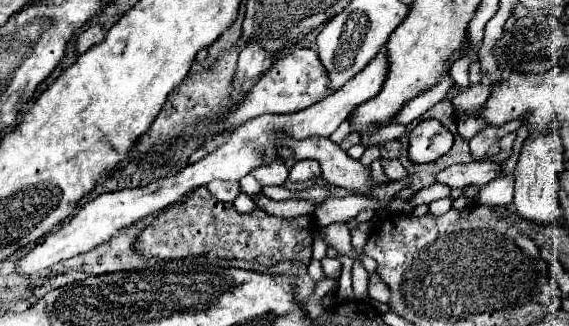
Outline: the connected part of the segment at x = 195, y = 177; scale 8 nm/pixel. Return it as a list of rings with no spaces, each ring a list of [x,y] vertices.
[[[386,51],[378,53],[378,57],[374,57],[374,61],[370,61],[370,65],[366,65],[366,69],[362,69],[362,73],[358,73],[358,77],[352,77],[340,91],[324,97],[322,101],[310,105],[310,109],[302,109],[298,113],[288,113],[288,115],[260,115],[254,119],[248,119],[244,125],[240,125],[228,141],[224,141],[222,145],[218,145],[212,153],[208,153],[204,159],[184,167],[180,173],[176,175],[168,175],[164,179],[158,179],[146,187],[126,187],[122,191],[114,191],[114,193],[102,193],[96,199],[88,201],[72,219],[68,219],[62,227],[58,227],[56,231],[48,233],[42,243],[38,243],[28,255],[24,255],[18,263],[16,263],[16,273],[22,275],[34,275],[36,271],[42,271],[46,267],[52,267],[60,261],[66,261],[74,255],[86,253],[94,247],[98,247],[100,243],[106,243],[110,237],[116,235],[116,231],[120,231],[122,227],[128,227],[144,217],[148,217],[150,213],[158,213],[162,209],[166,209],[168,205],[174,205],[178,201],[182,201],[184,195],[188,195],[190,191],[194,191],[200,185],[210,183],[212,179],[222,179],[222,181],[240,181],[244,175],[248,175],[254,167],[258,167],[262,163],[260,155],[256,153],[262,147],[276,147],[276,139],[280,135],[290,135],[294,139],[306,139],[312,135],[320,135],[320,137],[330,137],[338,125],[342,121],[346,121],[352,111],[366,103],[368,99],[376,97],[386,81],[388,75],[388,57]]]

